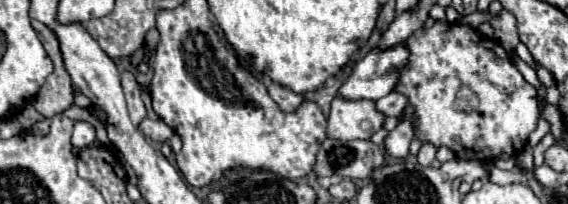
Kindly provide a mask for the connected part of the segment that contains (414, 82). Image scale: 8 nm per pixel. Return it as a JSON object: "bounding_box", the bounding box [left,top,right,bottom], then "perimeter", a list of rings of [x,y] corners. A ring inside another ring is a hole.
{"bounding_box":[396,22,540,162],"perimeter":[[[436,22],[432,28],[418,28],[406,44],[410,48],[410,62],[408,68],[400,72],[396,90],[416,108],[412,120],[418,122],[416,134],[422,142],[446,146],[454,150],[456,158],[478,162],[488,162],[500,154],[520,154],[540,118],[538,96],[536,88],[522,78],[500,42],[484,38],[478,30],[462,24]]]}

